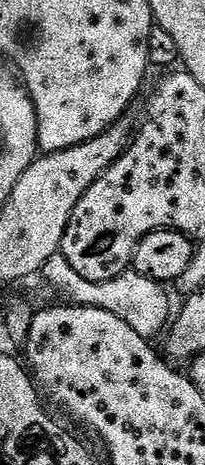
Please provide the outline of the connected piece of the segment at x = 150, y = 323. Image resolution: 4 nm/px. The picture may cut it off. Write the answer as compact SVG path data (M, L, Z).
M60 254L49 258L41 276L42 279L47 279L53 287L63 291L63 296L67 299L64 301L75 306L109 310L109 314L117 314L117 318L129 322L129 326L133 326L133 330L137 330L137 334L148 338L155 338L159 331L160 335L168 327L173 316L171 300L167 297L168 289L164 285L158 284L156 280L145 278L133 270L125 271L117 278L105 282L89 282L77 275L69 266L67 259Z

